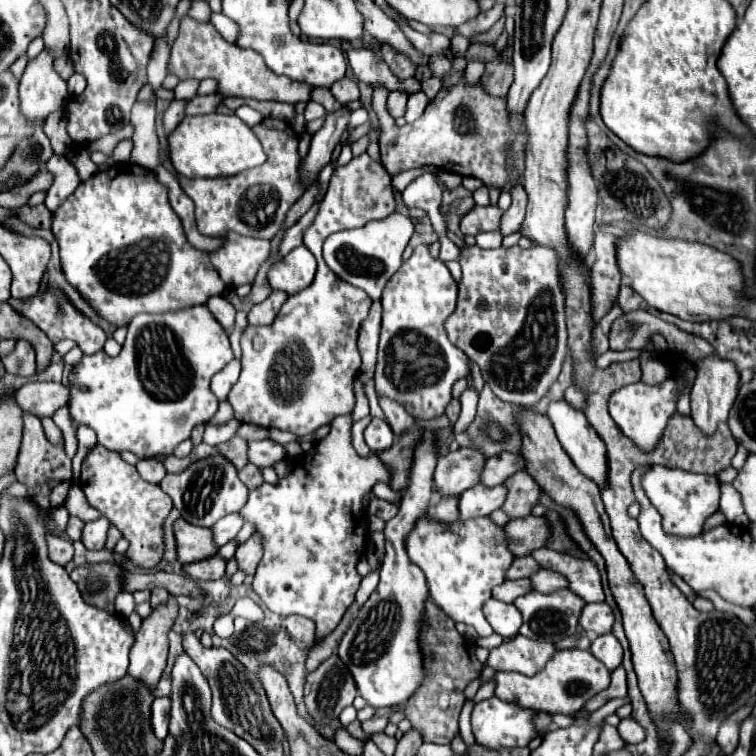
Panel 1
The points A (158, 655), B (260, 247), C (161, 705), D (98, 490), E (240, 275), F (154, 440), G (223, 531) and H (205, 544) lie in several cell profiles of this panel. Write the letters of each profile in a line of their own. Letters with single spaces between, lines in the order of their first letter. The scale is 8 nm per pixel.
A
B E
C
D
F
G
H

